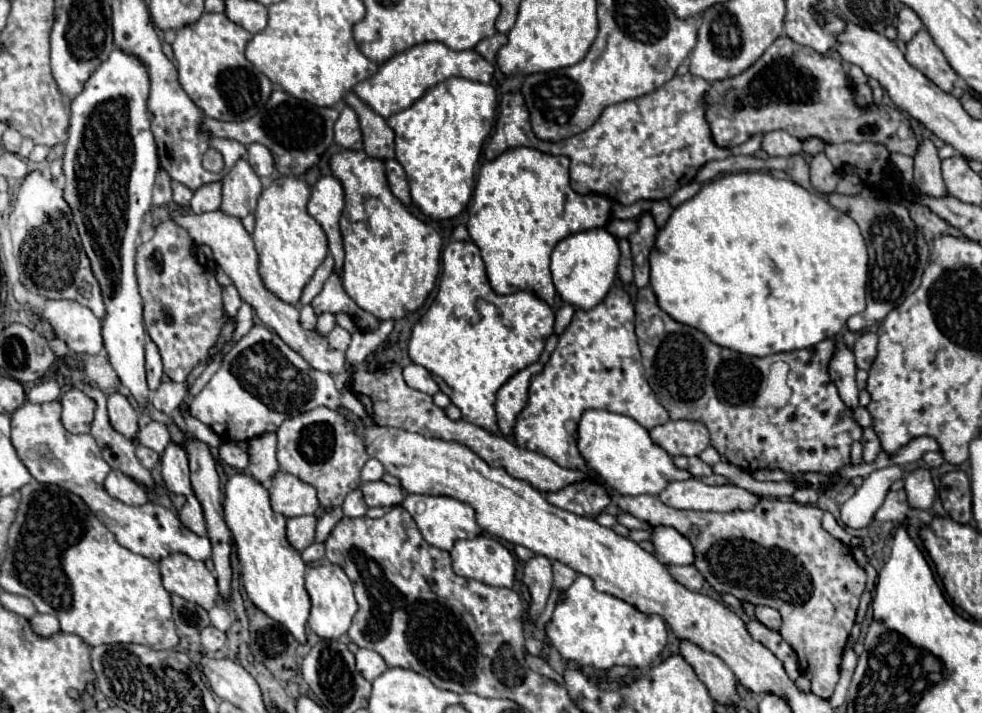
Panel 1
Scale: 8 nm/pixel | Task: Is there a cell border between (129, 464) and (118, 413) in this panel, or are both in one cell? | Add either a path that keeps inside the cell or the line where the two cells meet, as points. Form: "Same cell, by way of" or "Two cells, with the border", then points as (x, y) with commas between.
Two cells, with the border (108, 395), (107, 410), (111, 426), (119, 434), (125, 436), (125, 438), (134, 441)

